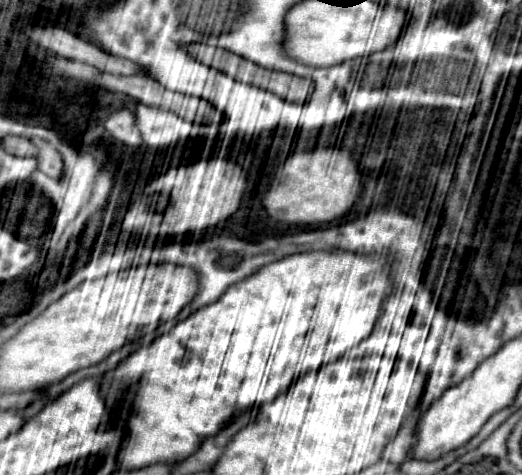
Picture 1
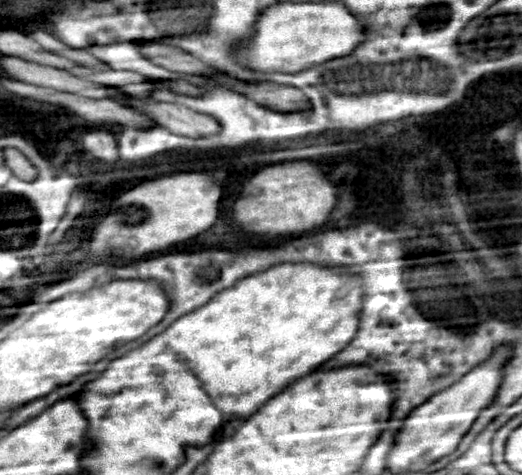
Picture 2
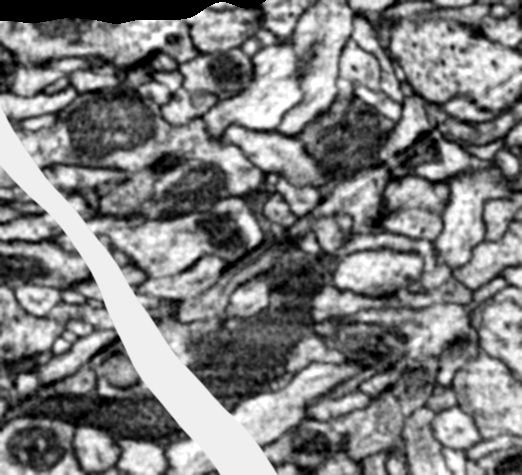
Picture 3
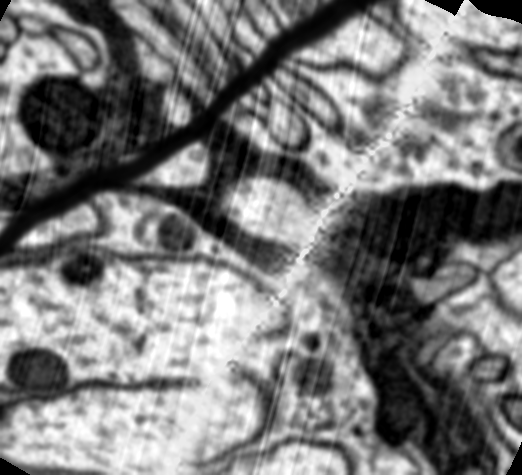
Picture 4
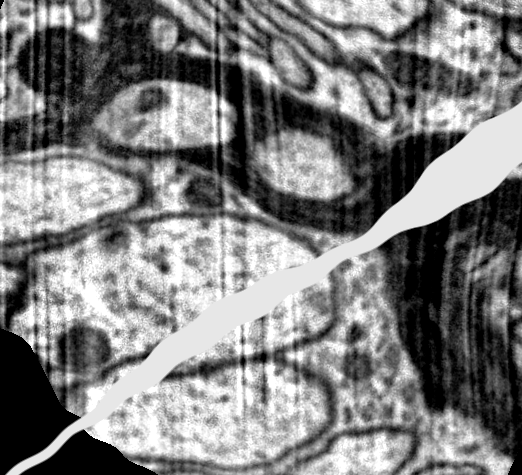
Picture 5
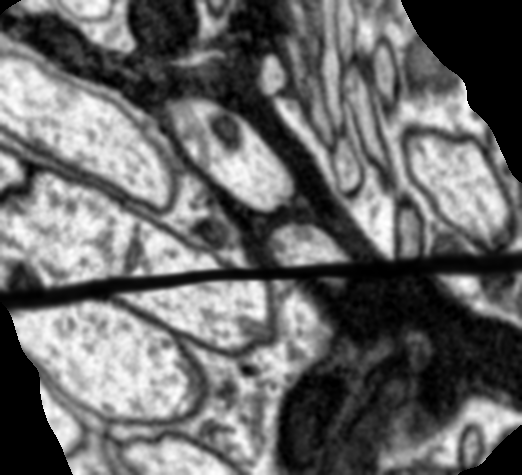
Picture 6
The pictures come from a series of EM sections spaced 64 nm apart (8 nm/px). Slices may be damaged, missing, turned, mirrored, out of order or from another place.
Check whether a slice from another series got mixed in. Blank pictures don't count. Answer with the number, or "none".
3

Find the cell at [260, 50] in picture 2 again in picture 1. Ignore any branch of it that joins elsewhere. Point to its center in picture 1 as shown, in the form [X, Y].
[323, 31]

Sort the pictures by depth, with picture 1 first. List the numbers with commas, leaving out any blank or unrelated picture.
1, 2, 6, 5, 4

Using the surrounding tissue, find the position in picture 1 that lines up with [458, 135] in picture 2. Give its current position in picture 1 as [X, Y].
[475, 132]

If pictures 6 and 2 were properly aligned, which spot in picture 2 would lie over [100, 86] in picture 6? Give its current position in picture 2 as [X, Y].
[26, 307]

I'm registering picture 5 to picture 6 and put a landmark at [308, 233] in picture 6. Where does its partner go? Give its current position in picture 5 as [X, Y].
[292, 143]

